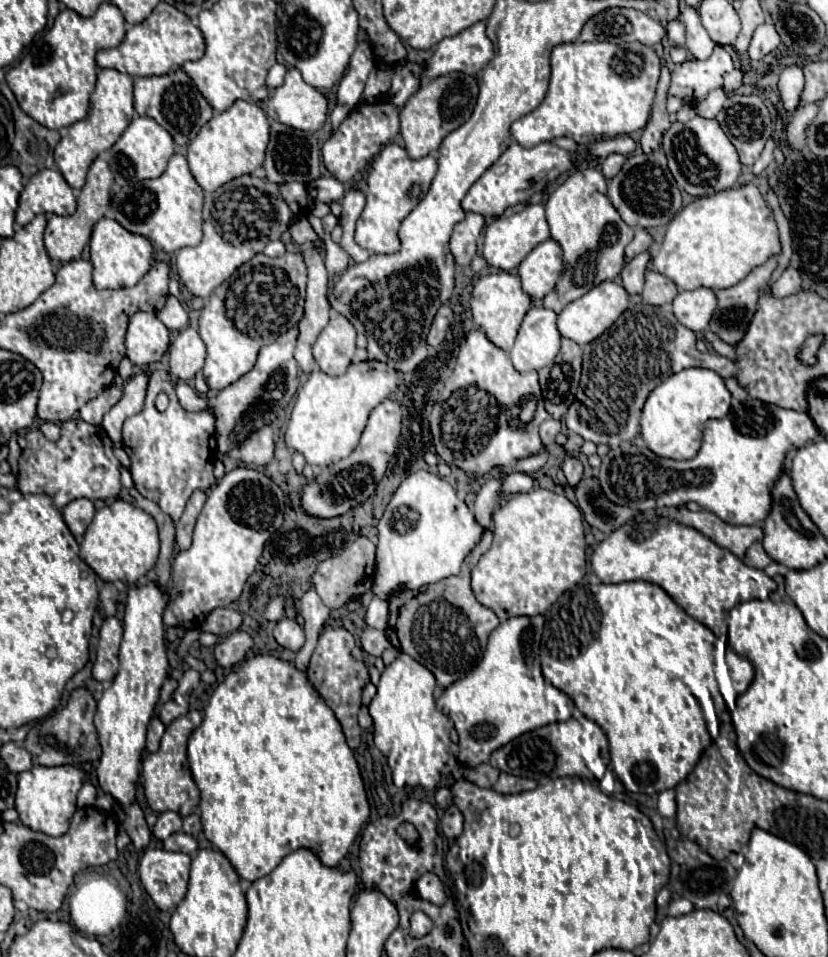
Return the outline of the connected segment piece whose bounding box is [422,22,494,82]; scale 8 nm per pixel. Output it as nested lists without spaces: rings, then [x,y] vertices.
[[[476,22],[460,34],[444,38],[438,44],[436,52],[426,62],[422,82],[456,70],[464,74],[476,74],[484,68],[484,64],[488,64],[488,60],[492,60],[492,52],[494,46],[486,36],[486,24]]]

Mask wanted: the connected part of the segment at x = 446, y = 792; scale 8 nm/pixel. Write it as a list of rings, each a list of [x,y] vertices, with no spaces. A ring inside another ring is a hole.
[[[439,787],[435,791],[436,804],[442,809],[447,809],[449,805],[453,804],[452,794],[449,788]]]

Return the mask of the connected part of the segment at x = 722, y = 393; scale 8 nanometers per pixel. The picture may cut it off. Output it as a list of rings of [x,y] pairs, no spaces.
[[[686,368],[672,374],[652,390],[642,410],[642,438],[648,448],[664,458],[688,460],[700,450],[702,428],[710,418],[724,418],[730,410],[730,392],[724,380],[706,368]]]

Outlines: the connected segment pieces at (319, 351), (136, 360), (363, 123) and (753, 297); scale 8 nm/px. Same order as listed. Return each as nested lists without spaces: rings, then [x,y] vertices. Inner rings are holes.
[[[342,314],[332,316],[314,342],[312,352],[322,372],[330,376],[344,374],[356,352],[356,328]]]
[[[134,312],[126,328],[126,356],[136,366],[148,366],[158,362],[168,350],[170,332],[150,312]]]
[[[384,102],[380,106],[372,106],[372,104],[360,104],[358,108],[354,108],[346,120],[340,124],[340,128],[324,142],[322,148],[322,156],[324,156],[324,164],[328,168],[328,172],[348,184],[352,182],[360,172],[366,170],[366,166],[372,162],[372,158],[380,152],[380,148],[388,142],[394,140],[394,136],[400,132],[400,120],[398,120],[398,110],[396,106]]]
[[[772,256],[768,262],[764,262],[762,266],[754,268],[744,280],[740,280],[736,286],[732,288],[724,288],[724,290],[716,290],[716,298],[718,298],[718,306],[716,306],[716,312],[712,314],[712,320],[710,320],[710,330],[726,344],[730,346],[736,346],[740,344],[740,340],[744,338],[744,332],[748,330],[748,324],[756,312],[756,304],[758,304],[758,296],[760,292],[768,286],[768,280],[772,276],[776,268],[776,256]]]

